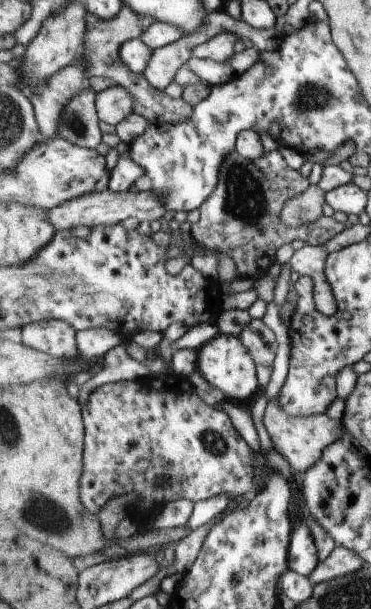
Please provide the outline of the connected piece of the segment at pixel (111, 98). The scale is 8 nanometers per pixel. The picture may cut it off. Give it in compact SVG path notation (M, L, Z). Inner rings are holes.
M121 85L97 94L97 114L100 121L115 125L132 112L134 112L133 95Z

